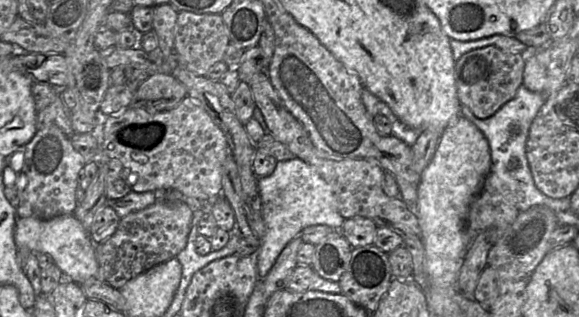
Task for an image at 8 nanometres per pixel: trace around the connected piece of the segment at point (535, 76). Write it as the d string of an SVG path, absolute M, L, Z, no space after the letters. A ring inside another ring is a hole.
M527 47L521 53L525 59L522 84L533 92L543 93L547 82L547 66L550 52L545 47Z

